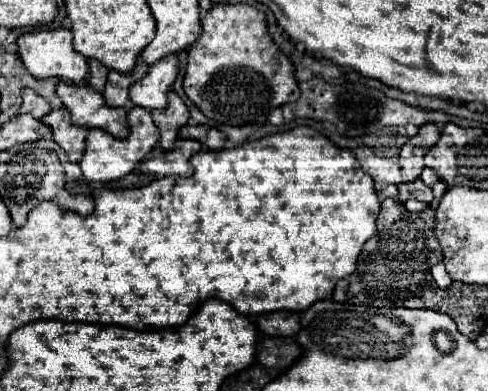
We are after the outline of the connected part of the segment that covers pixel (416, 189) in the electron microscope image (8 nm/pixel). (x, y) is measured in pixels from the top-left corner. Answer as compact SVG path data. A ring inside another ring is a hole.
M416 179L414 183L402 183L402 185L398 185L398 189L400 189L400 197L398 197L400 203L406 203L410 197L414 197L414 199L430 205L434 199L432 189L428 185L424 185L420 179Z

